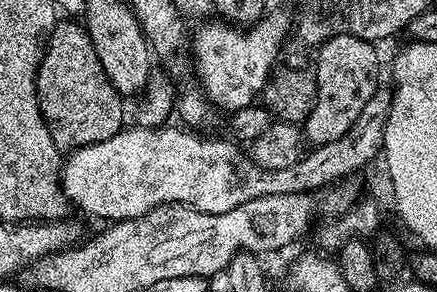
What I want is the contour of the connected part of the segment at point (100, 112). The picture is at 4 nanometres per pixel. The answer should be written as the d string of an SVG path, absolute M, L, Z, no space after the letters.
M67 19L64 25L63 22L56 24L51 30L35 76L43 121L49 127L49 135L53 135L53 143L61 151L101 143L117 135L125 125L124 98L109 83L86 28L71 21L74 20Z

